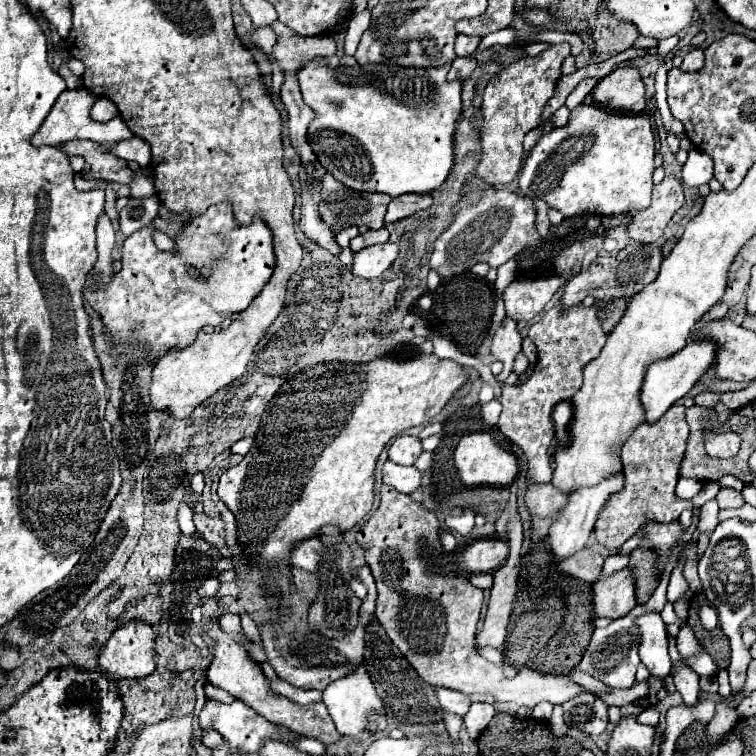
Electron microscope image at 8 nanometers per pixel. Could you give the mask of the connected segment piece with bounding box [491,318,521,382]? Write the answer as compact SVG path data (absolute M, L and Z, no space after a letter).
M505 318L495 334L493 334L493 346L491 346L491 352L497 360L501 360L505 364L503 372L497 376L497 380L504 381L509 374L511 374L511 368L513 368L513 360L515 356L521 352L521 336L515 328L515 322L511 318Z

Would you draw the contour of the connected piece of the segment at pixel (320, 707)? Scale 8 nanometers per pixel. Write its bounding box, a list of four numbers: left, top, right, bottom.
[207,622,341,745]

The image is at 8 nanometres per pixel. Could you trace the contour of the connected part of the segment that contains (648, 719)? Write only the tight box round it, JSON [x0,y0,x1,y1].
[637,706,659,726]

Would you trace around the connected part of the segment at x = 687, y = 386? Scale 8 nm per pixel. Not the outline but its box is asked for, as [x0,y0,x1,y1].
[641,338,715,422]

